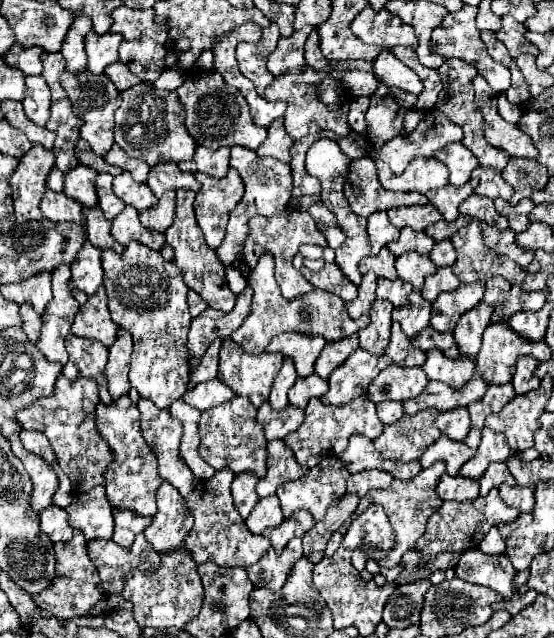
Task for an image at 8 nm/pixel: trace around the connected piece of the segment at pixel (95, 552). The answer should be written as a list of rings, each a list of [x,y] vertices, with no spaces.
[[[137,534],[129,548],[123,548],[113,540],[89,540],[87,548],[107,594],[121,594],[123,576],[131,572],[131,568],[151,570],[159,566],[159,554],[143,534]]]

